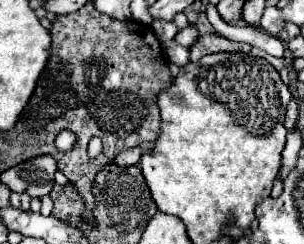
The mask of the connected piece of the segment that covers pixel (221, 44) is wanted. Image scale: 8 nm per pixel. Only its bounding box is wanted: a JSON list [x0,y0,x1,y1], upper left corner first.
[188,35,252,61]

